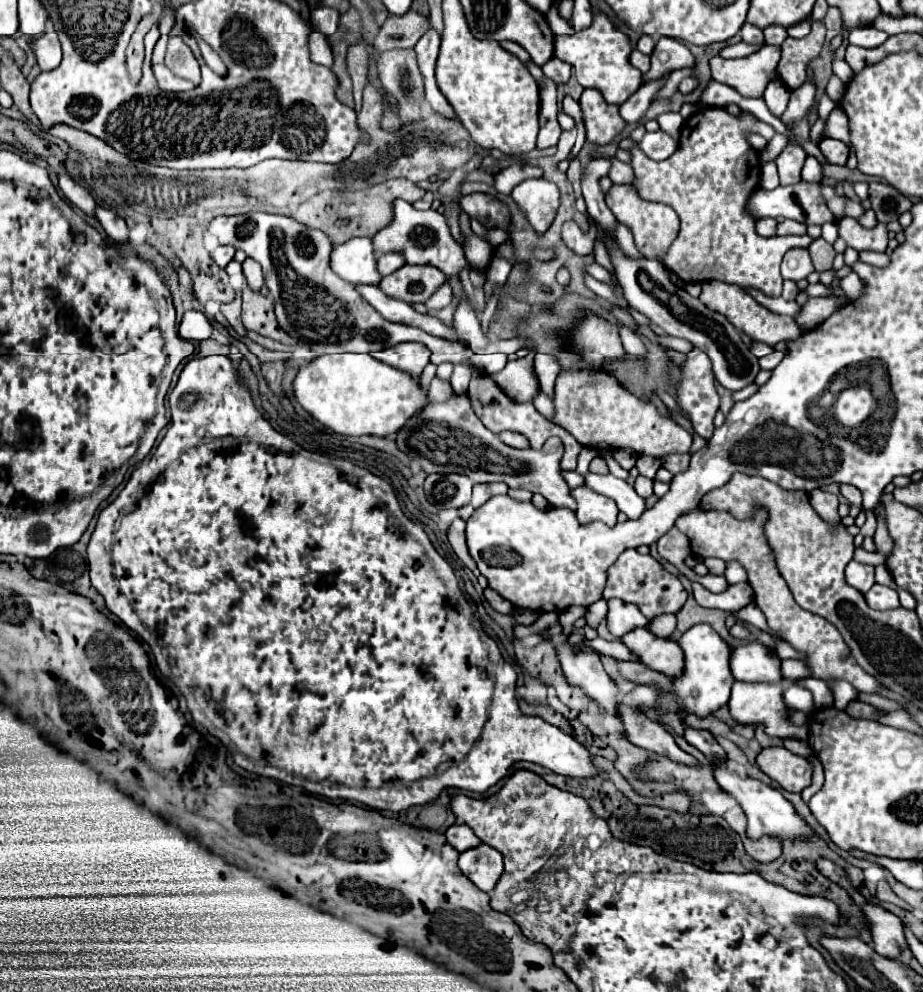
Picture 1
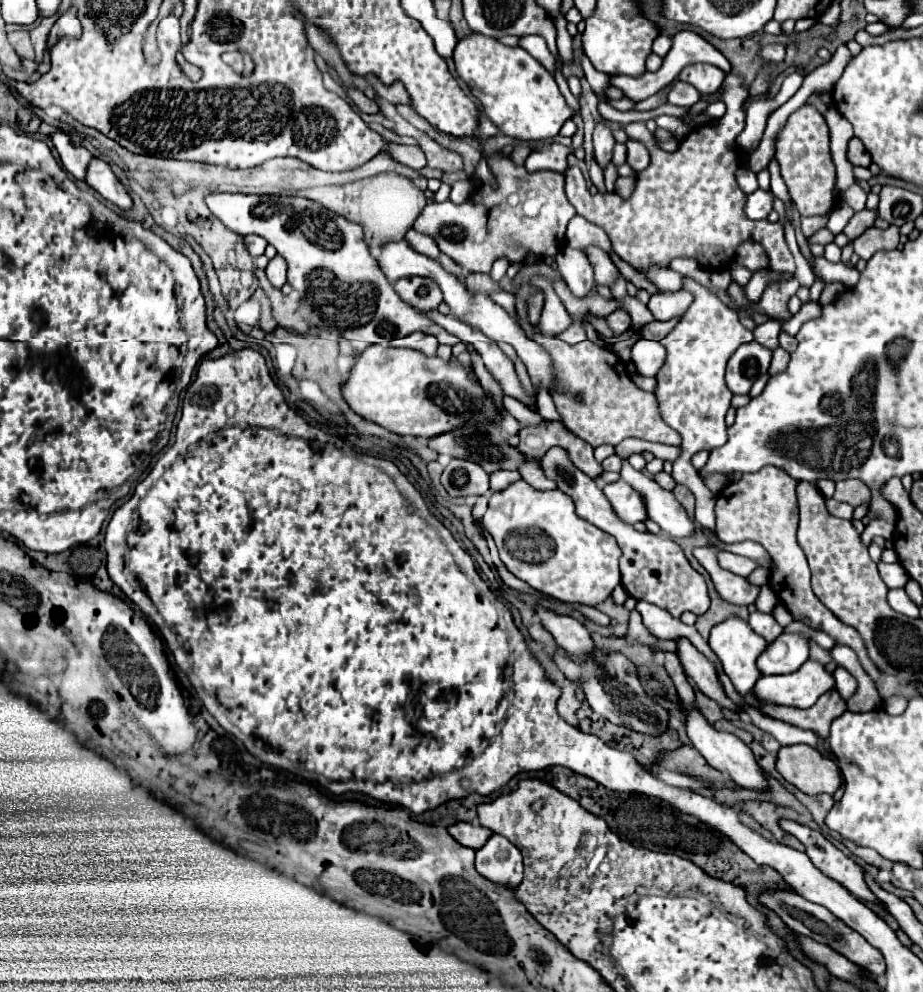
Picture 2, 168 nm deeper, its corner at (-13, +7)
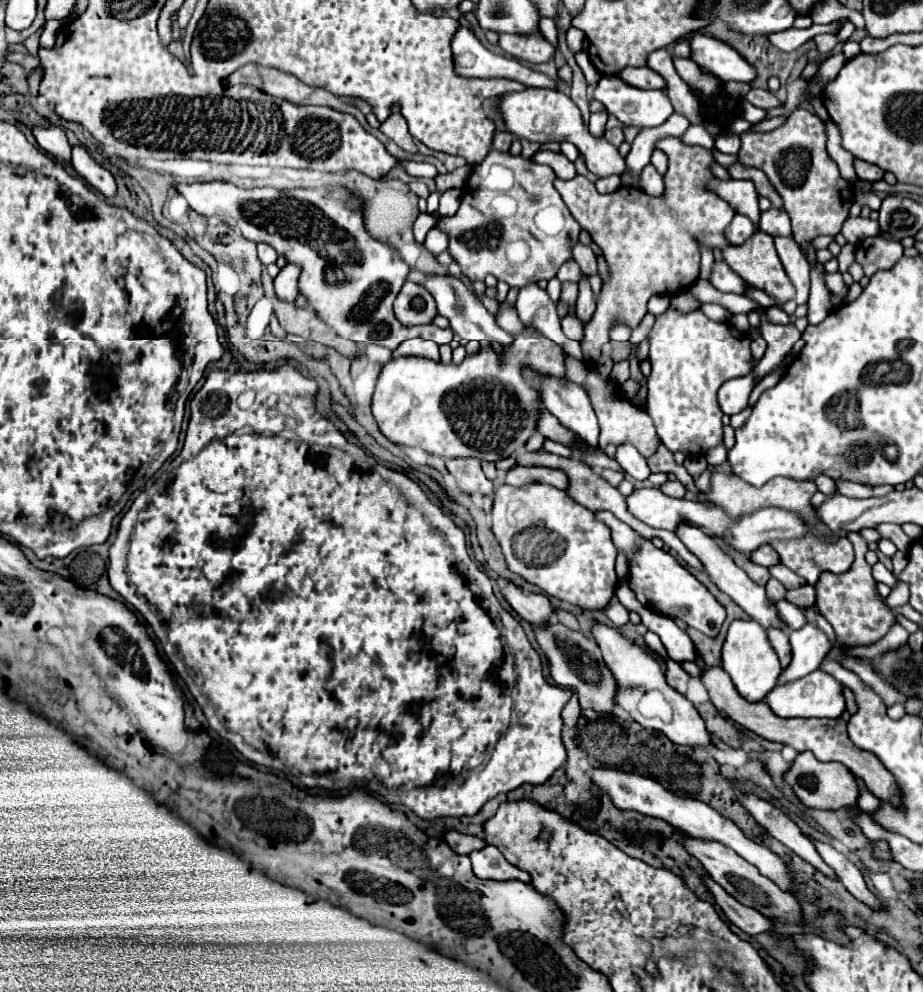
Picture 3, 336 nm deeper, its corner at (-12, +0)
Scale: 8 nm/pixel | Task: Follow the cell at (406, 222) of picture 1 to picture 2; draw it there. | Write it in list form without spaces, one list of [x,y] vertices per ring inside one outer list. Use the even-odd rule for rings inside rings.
[[[500,150],[490,154],[486,160],[498,182],[496,188],[490,184],[480,184],[478,204],[474,200],[466,200],[464,204],[454,204],[450,200],[442,204],[426,204],[422,214],[416,218],[414,228],[434,236],[440,252],[448,254],[468,272],[490,272],[492,262],[498,258],[506,258],[510,264],[518,266],[526,262],[528,254],[534,254],[538,260],[548,256],[554,258],[564,248],[566,226],[576,214],[564,194],[564,174],[550,170],[528,172],[524,166],[516,166],[510,156],[504,156]],[[506,236],[520,238],[522,248],[508,248],[504,244]]]

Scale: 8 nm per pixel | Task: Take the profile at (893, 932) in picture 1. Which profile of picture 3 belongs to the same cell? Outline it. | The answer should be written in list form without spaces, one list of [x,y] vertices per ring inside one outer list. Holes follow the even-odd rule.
[[[741,795],[739,799],[769,835],[773,835],[783,845],[787,845],[791,851],[795,851],[801,859],[817,867],[817,871],[821,871],[823,875],[829,875],[829,879],[837,879],[837,873],[817,855],[813,841],[787,815],[779,815],[783,813],[781,809],[773,807],[771,803],[763,799],[757,799],[755,795]]]

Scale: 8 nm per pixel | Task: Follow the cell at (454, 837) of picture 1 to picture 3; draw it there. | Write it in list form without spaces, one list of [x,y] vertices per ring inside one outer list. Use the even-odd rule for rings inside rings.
[[[449,831],[445,835],[445,841],[457,855],[469,855],[471,851],[483,849],[487,845],[483,839],[473,837],[473,835],[465,835],[465,833],[459,833],[459,831]]]

